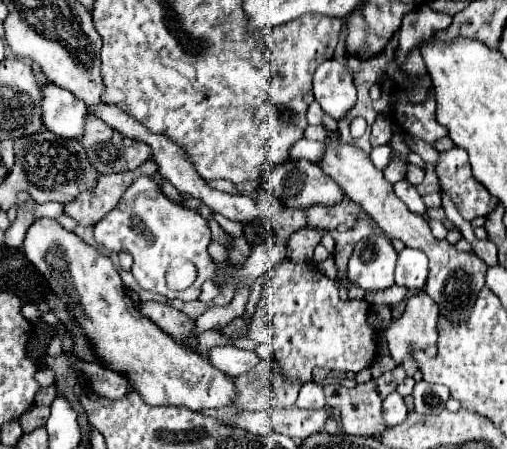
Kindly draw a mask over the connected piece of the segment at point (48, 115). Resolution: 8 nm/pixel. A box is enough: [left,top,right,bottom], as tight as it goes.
[42,83,88,139]

